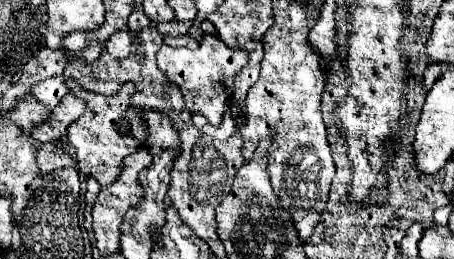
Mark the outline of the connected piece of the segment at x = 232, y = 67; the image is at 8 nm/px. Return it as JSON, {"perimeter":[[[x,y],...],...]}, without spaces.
{"perimeter":[[[204,34],[198,50],[182,50],[182,48],[168,48],[162,46],[156,54],[158,68],[180,86],[184,94],[184,102],[192,114],[202,114],[208,118],[212,126],[220,126],[224,114],[228,112],[228,100],[234,92],[234,78],[248,62],[248,52],[242,48],[228,48],[220,36]]]}

